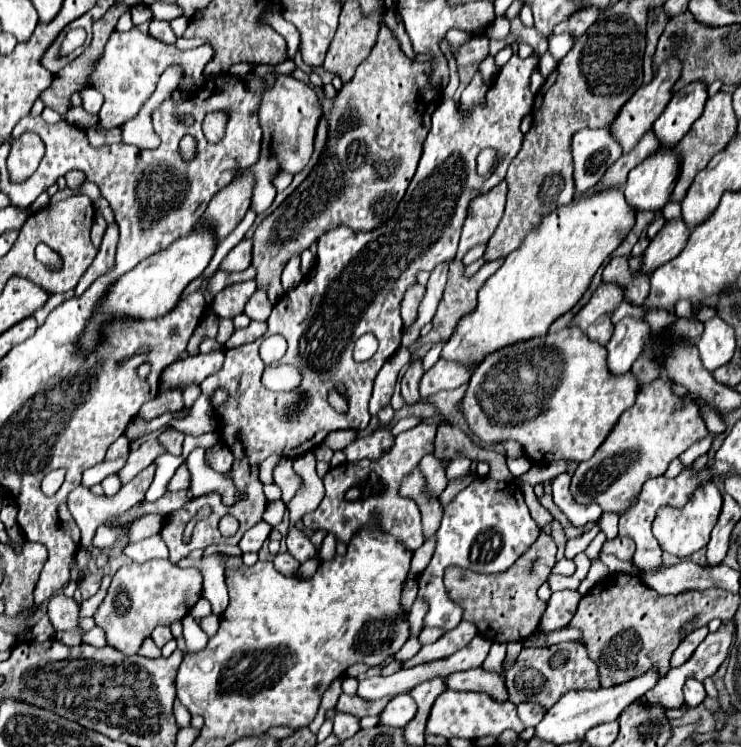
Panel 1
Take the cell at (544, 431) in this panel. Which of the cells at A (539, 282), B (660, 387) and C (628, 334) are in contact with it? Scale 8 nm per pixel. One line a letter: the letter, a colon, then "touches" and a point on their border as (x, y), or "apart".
A: touches (509, 345)
B: touches (612, 428)
C: touches (608, 366)

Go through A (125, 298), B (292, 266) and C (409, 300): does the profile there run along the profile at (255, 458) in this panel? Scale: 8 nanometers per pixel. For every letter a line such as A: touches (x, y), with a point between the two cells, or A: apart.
A: apart
B: touches (297, 285)
C: touches (405, 292)

